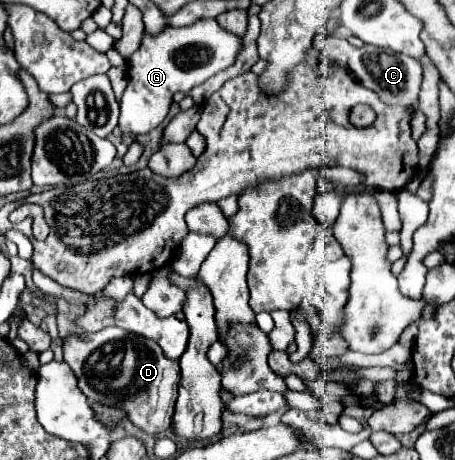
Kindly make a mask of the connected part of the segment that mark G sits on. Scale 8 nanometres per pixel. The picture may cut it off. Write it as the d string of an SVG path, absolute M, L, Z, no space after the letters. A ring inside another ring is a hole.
M199 19L187 27L165 27L159 35L145 35L141 47L129 59L129 83L119 99L121 133L149 133L161 125L165 109L177 91L187 93L215 73L235 63L241 37L225 31L215 19ZM159 119L159 121L149 121Z

